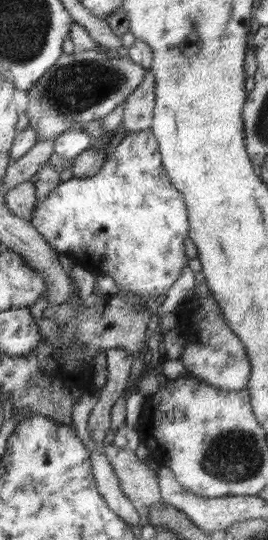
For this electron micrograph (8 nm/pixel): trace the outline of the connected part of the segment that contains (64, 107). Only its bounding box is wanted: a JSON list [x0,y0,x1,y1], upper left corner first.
[24,49,147,141]

